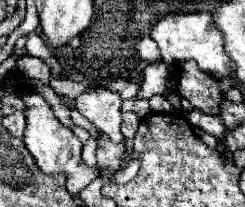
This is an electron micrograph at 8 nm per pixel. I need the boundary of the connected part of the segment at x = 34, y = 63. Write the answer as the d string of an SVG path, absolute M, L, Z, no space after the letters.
M23 56L23 58L17 60L17 68L19 68L25 76L29 76L29 78L33 78L33 80L41 80L43 84L49 84L51 80L49 68L47 68L47 64L45 64L41 58Z

